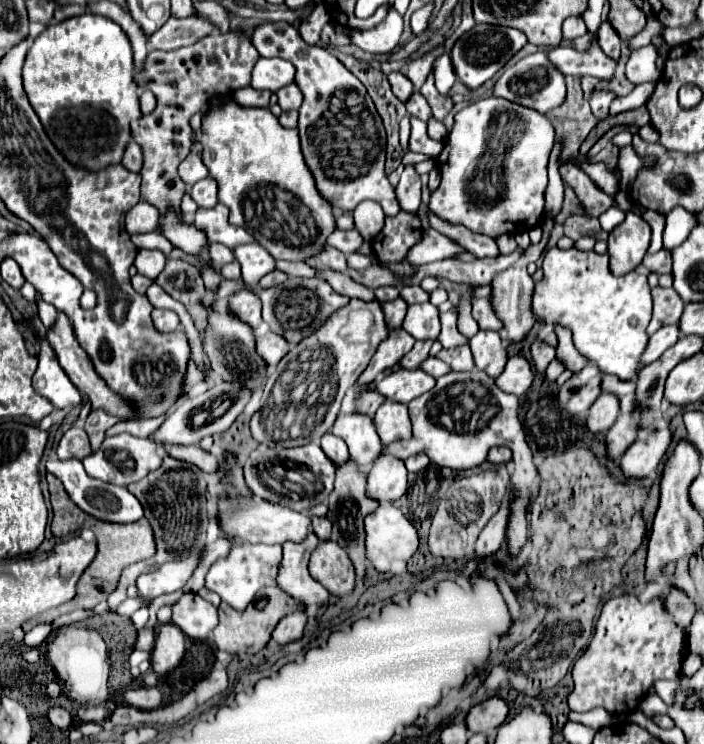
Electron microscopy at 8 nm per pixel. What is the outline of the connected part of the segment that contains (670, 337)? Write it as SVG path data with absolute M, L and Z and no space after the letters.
M677 324L659 328L659 330L649 338L647 350L645 350L643 356L641 356L641 364L647 366L647 364L655 362L655 360L657 360L667 348L671 348L679 338L681 338L681 336L679 336L679 328L677 328Z

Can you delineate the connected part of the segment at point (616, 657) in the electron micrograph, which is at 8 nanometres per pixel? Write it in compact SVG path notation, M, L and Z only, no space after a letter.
M633 594L615 596L603 604L593 638L573 664L573 688L567 704L573 712L601 706L615 716L633 714L655 680L679 676L687 648L687 628L675 624L675 618L665 608L665 600L653 598L643 604Z

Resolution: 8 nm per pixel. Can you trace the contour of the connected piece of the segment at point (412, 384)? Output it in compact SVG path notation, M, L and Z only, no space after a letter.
M397 368L389 372L385 378L375 382L375 388L385 396L395 402L409 404L413 398L425 394L435 386L435 378L421 372L421 370L405 370Z

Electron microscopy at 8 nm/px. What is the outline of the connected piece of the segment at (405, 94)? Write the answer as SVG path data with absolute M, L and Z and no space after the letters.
M389 72L387 78L389 78L389 84L391 84L391 88L393 88L393 94L395 94L401 102L405 102L405 100L411 96L411 92L413 92L411 80L409 80L407 76L403 76L401 72Z

